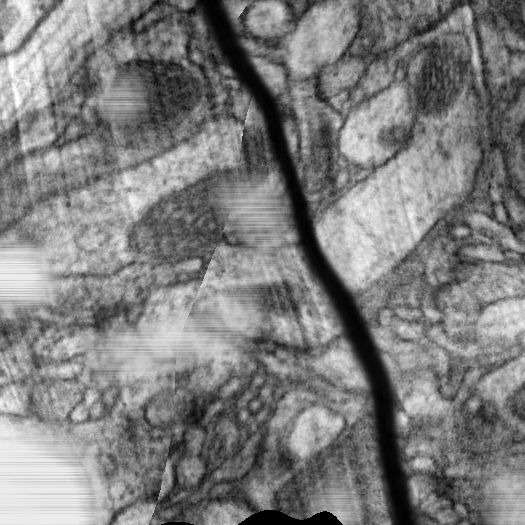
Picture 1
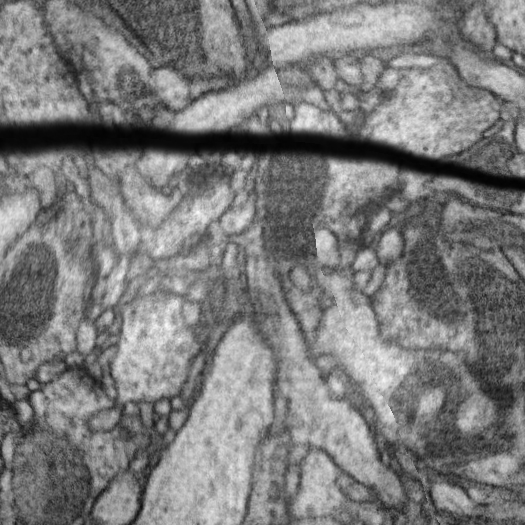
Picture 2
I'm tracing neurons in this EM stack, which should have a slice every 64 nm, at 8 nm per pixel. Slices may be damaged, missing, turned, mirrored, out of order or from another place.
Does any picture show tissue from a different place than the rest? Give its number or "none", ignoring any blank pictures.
none

